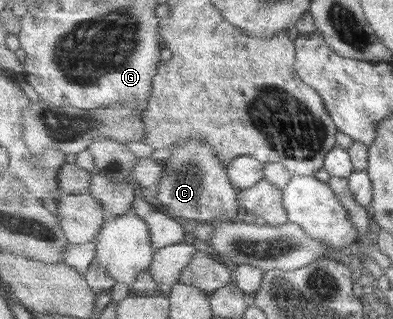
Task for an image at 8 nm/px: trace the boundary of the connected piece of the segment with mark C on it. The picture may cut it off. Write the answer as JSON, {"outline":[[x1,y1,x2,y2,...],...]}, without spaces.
{"outline":[[191,139,191,143,181,143,177,149,173,149,173,155,163,160,163,163,164,176,150,194,161,208,189,221,208,224,237,219,239,191,212,145,200,139]]}

